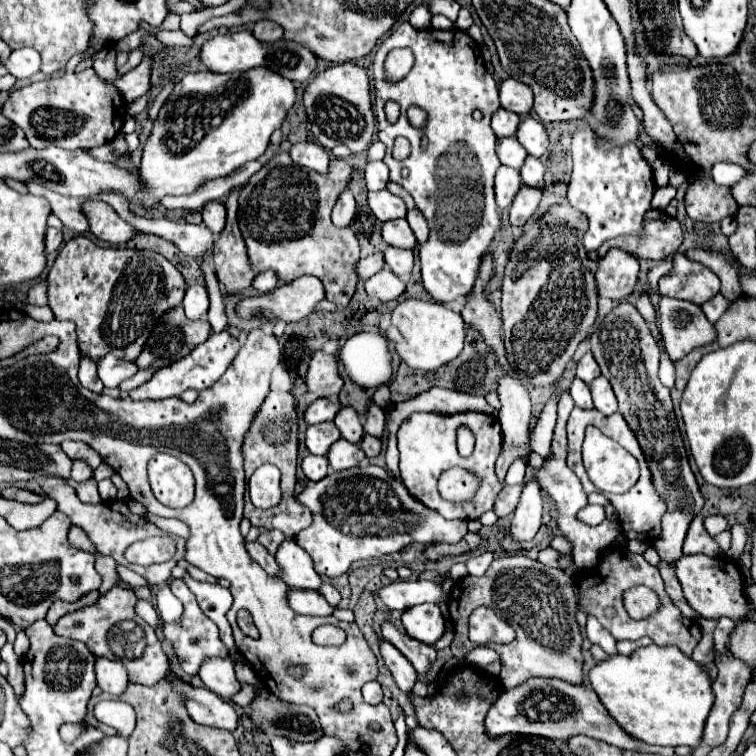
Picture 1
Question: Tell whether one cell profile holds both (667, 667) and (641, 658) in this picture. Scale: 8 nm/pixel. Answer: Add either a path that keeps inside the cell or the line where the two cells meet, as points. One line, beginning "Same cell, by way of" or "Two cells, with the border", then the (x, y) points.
Same cell, by way of (654, 665)

